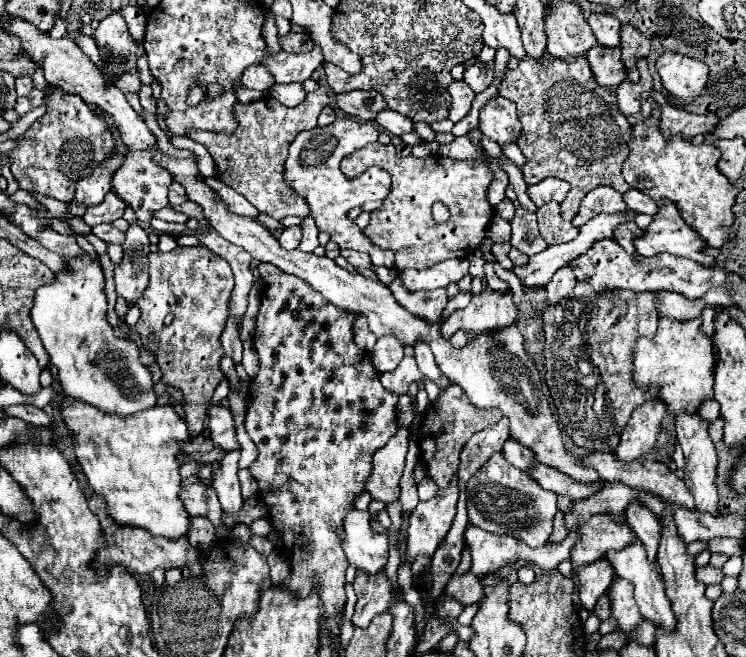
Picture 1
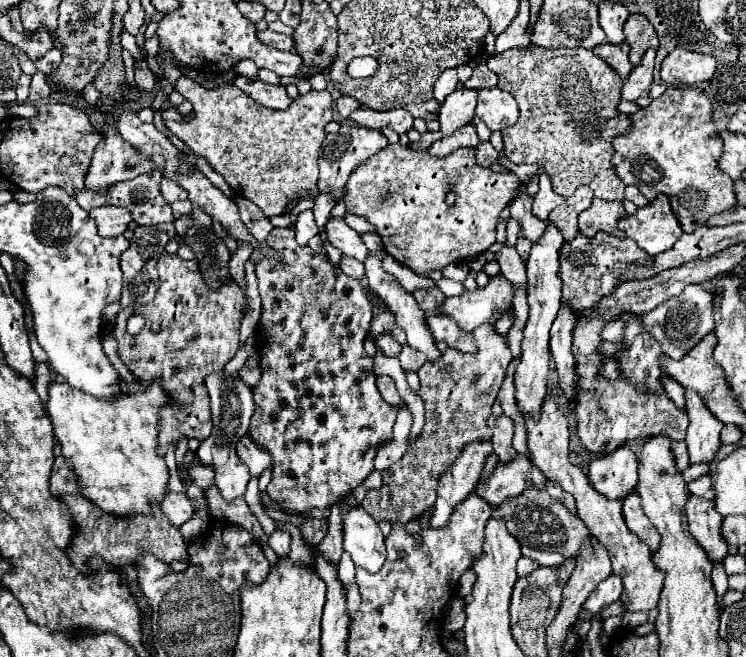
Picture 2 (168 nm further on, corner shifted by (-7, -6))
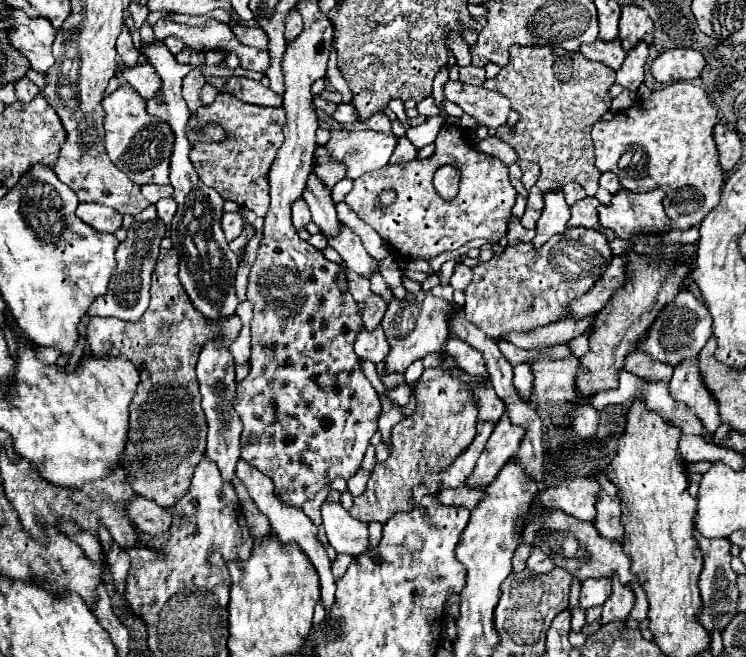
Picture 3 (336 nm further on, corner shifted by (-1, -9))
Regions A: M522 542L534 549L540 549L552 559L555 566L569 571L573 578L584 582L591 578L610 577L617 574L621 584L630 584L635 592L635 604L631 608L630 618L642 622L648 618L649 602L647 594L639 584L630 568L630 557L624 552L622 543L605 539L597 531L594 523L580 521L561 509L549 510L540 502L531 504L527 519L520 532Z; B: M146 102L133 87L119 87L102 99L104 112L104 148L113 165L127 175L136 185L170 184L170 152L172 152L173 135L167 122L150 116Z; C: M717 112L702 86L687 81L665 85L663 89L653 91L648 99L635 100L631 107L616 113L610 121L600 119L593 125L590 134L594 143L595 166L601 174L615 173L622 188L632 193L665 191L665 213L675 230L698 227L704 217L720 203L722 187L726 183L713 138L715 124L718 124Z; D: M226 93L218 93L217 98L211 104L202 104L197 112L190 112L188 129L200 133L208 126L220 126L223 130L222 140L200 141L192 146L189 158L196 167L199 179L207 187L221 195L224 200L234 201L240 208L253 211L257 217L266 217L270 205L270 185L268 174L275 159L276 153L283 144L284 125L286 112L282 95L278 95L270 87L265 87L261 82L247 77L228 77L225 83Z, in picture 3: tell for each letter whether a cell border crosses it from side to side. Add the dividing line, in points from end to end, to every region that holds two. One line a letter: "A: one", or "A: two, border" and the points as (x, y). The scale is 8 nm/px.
A: one
B: one
C: one
D: two, border (226, 93), (231, 92), (246, 102), (261, 106), (281, 106)

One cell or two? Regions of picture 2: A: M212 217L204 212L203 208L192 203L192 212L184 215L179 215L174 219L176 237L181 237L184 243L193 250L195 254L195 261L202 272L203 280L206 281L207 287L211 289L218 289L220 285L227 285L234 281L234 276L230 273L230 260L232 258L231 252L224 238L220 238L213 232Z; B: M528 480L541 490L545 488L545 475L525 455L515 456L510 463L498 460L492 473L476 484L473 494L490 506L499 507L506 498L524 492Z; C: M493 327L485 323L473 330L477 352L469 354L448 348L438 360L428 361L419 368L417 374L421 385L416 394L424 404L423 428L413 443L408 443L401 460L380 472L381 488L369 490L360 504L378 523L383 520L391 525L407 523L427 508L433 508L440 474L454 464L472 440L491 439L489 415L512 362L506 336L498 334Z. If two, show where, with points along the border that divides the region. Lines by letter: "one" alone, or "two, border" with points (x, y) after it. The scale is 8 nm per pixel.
A: one
B: one
C: one

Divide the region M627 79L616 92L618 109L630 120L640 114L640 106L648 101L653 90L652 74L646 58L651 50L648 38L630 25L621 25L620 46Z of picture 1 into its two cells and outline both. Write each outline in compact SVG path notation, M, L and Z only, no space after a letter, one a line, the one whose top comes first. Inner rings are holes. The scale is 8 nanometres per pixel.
M621 25L619 47L621 48L621 57L627 79L632 83L637 83L640 80L640 73L637 68L638 59L647 58L651 50L650 42L633 26Z
M639 58L637 68L640 73L640 80L632 83L626 79L618 86L616 92L618 109L623 116L630 120L636 114L640 114L640 106L648 101L648 96L653 90L652 74L650 74L649 66L645 58Z

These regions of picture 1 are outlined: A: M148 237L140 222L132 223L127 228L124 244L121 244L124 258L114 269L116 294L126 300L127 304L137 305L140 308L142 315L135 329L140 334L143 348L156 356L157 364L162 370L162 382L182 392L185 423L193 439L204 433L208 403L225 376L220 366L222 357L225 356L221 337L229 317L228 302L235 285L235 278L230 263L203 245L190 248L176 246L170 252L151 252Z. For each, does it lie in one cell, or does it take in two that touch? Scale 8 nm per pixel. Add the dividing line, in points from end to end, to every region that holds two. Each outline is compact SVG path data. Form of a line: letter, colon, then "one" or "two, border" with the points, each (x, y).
A: two, border (150, 251), (147, 256), (148, 283), (137, 300), (137, 304)

